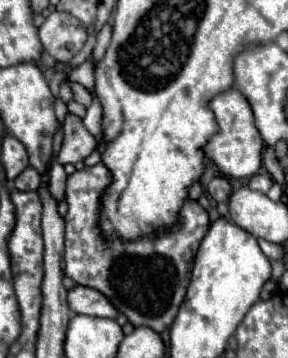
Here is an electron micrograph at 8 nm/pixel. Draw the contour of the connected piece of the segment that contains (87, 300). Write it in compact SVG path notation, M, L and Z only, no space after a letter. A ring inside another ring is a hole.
M76 285L68 291L68 307L74 313L84 313L84 315L94 315L94 317L114 319L118 315L114 305L110 305L110 301L102 293L90 287L82 287L82 285Z

